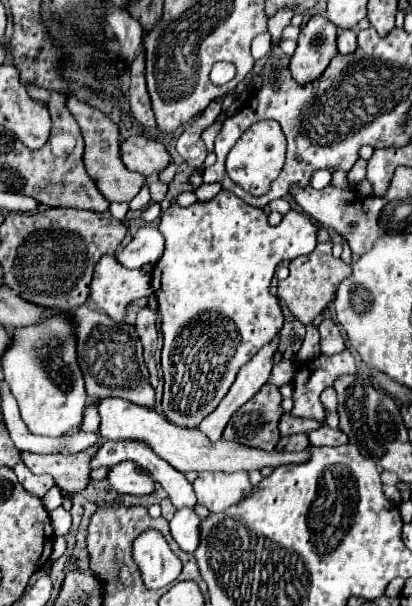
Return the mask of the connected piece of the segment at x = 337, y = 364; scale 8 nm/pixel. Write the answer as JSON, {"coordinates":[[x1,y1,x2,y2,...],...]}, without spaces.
{"coordinates":[[348,349,336,353,334,357,318,355,314,361,298,365,294,379,294,409,290,415,302,419,310,417,324,423,326,409,320,403,320,393,344,373,356,373,354,357]]}

